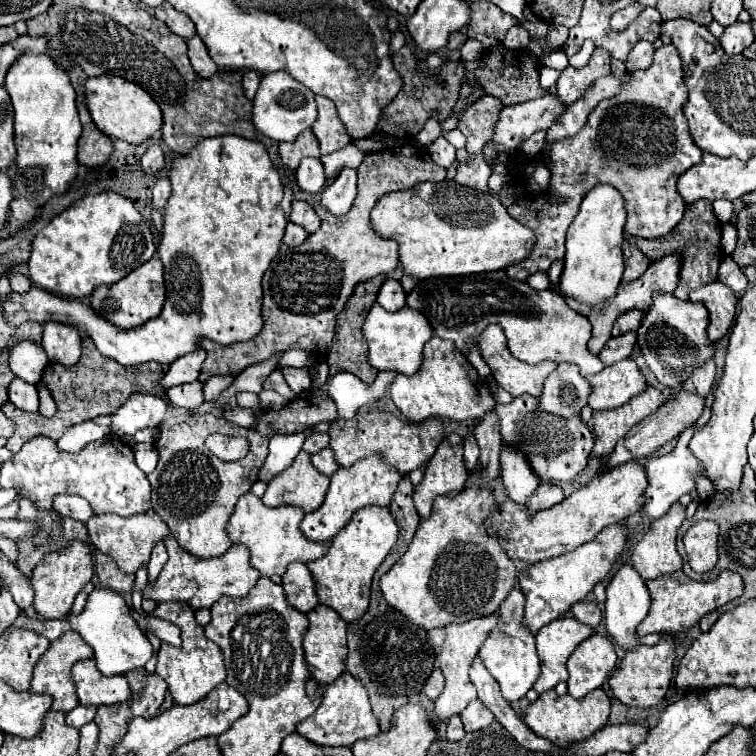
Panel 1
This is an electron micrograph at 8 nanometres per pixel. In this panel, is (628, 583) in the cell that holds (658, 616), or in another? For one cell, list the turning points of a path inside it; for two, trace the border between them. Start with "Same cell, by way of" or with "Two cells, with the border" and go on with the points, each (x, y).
Two cells, with the border (645, 581), (651, 604), (648, 615), (638, 626), (637, 633), (641, 637), (653, 633), (662, 633)

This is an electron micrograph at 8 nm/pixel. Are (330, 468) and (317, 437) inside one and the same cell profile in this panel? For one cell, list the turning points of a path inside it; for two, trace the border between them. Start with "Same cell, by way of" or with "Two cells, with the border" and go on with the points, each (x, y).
Two cells, with the border (311, 455), (317, 454), (318, 452), (320, 452), (320, 450), (329, 447)

